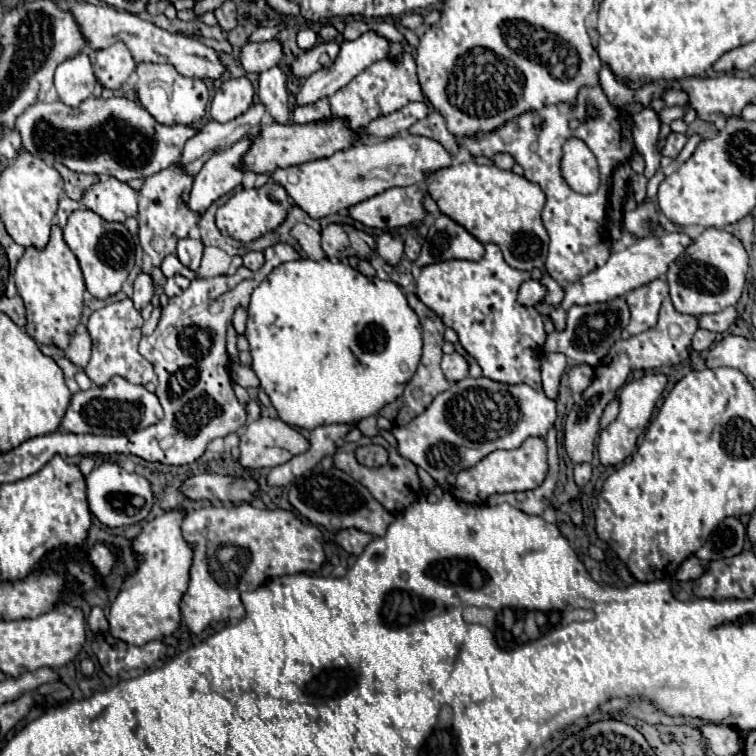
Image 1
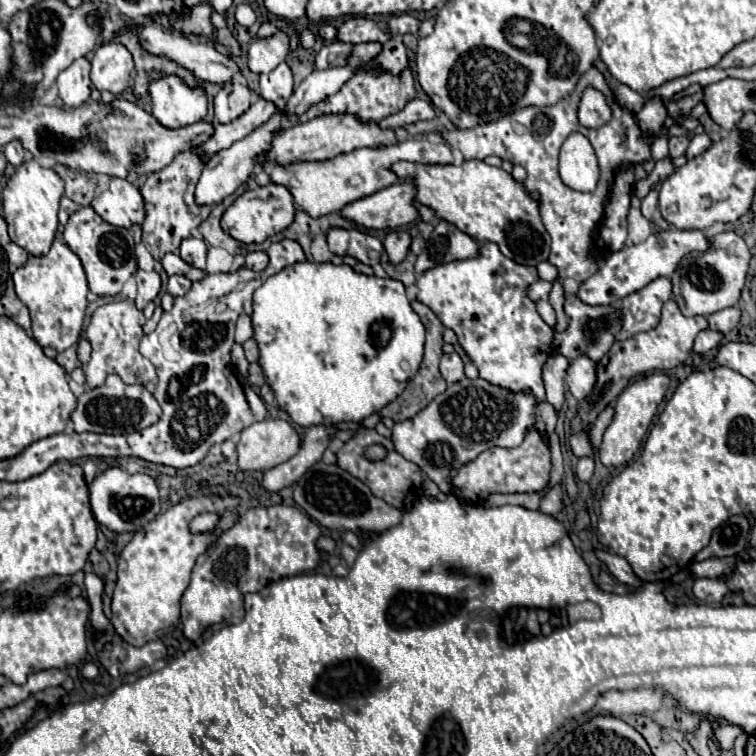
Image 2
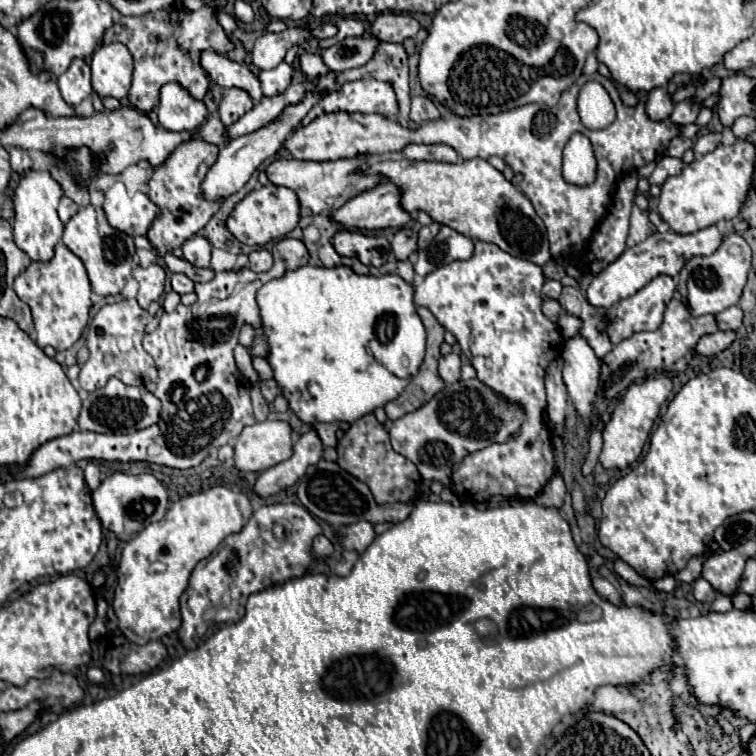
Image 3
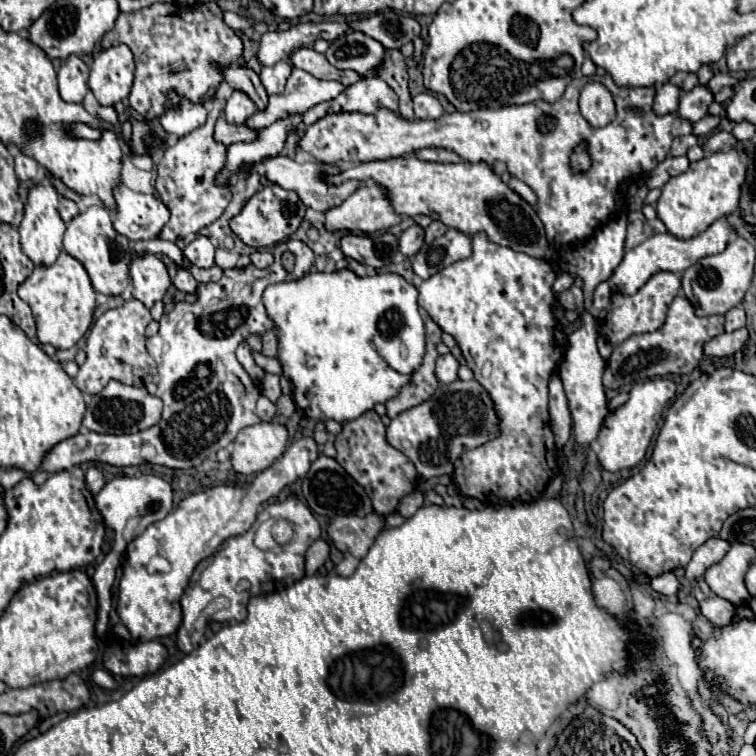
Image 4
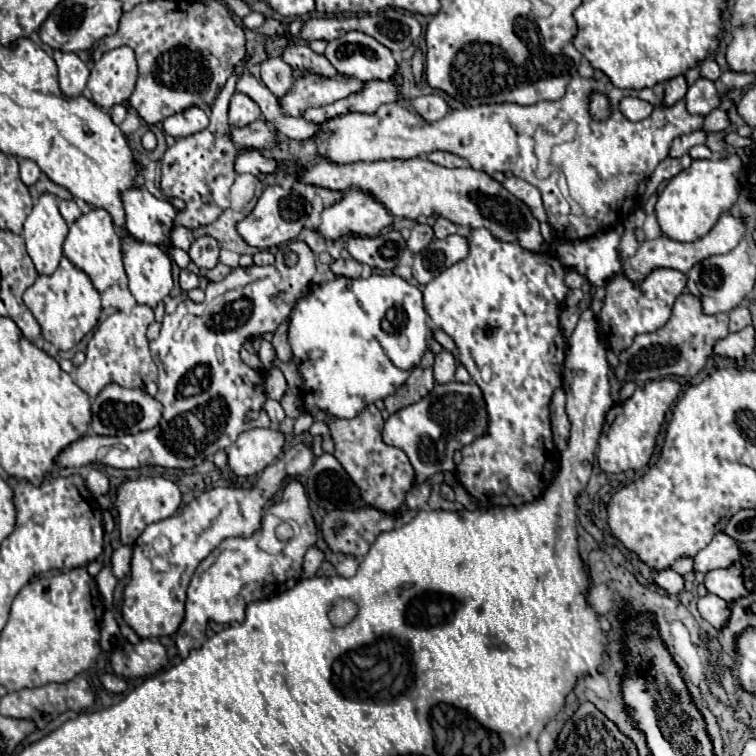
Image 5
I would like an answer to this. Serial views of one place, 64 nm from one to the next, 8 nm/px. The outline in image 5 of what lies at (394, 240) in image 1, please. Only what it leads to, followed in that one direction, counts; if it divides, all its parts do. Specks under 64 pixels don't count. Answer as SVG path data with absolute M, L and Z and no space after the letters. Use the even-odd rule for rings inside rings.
M416 224L412 228L412 234L408 238L408 248L412 252L420 252L422 248L426 248L430 242L434 240L432 236L432 226L430 224Z

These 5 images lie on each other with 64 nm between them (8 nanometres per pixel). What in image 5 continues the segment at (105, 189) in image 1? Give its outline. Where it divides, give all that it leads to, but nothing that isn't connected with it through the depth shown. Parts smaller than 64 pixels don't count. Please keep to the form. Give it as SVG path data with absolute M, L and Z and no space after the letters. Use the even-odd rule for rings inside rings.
M126 190L122 192L122 202L126 208L126 232L136 240L170 246L172 230L176 220L174 206L156 198L148 190Z

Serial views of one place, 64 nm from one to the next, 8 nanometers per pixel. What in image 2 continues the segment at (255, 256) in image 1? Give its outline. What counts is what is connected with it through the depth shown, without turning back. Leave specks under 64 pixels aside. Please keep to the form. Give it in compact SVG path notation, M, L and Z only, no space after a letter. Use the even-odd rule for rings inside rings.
M250 252L246 256L246 268L254 272L262 272L268 266L268 254L266 252Z

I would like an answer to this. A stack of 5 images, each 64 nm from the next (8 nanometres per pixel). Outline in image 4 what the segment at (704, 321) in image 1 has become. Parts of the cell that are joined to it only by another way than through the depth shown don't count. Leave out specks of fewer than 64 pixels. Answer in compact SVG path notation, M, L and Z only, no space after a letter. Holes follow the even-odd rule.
M734 306L726 312L726 332L734 332L742 326L746 326L746 312L742 306Z

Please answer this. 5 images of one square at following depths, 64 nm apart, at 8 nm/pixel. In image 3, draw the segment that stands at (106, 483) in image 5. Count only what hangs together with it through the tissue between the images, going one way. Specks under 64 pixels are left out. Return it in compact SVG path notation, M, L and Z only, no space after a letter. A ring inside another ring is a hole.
M88 464L84 468L84 478L86 478L86 484L90 486L90 490L96 490L96 484L100 484L100 470L96 464Z

